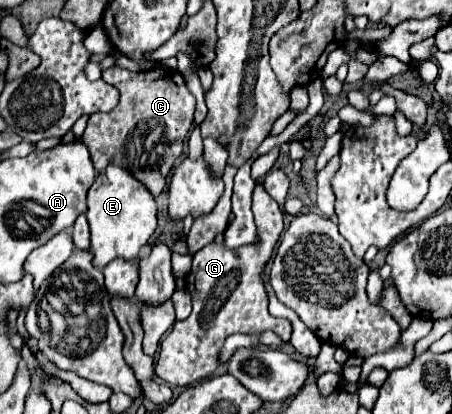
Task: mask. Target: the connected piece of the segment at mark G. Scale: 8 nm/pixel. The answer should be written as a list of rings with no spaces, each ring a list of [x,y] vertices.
[[[257,184],[253,192],[253,214],[257,234],[261,238],[259,244],[229,250],[221,242],[211,242],[193,256],[193,266],[185,276],[185,286],[193,296],[193,312],[187,320],[177,320],[167,332],[155,366],[155,374],[169,386],[191,386],[211,376],[219,366],[217,356],[229,334],[257,334],[273,330],[283,342],[291,340],[291,322],[269,314],[267,292],[261,280],[261,272],[283,232],[283,212],[261,184]]]

